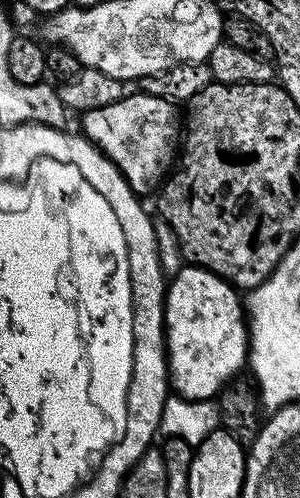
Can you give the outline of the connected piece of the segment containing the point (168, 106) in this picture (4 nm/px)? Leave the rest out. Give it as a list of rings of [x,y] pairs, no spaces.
[[[135,91],[109,107],[95,110],[93,120],[99,126],[91,125],[85,129],[86,136],[106,152],[107,158],[118,169],[123,170],[123,177],[138,195],[145,194],[146,189],[158,190],[168,176],[169,169],[163,165],[171,161],[167,153],[177,149],[177,137],[175,141],[171,134],[175,129],[175,113],[171,109],[174,109],[172,102]]]

